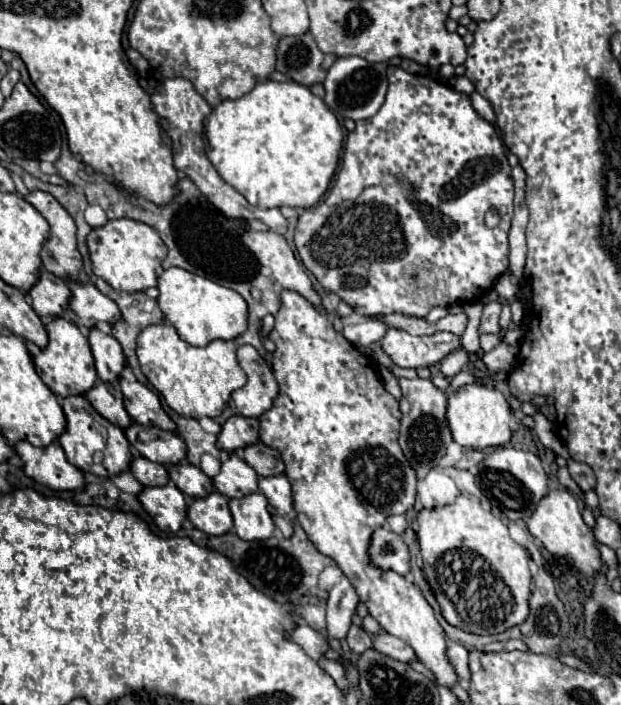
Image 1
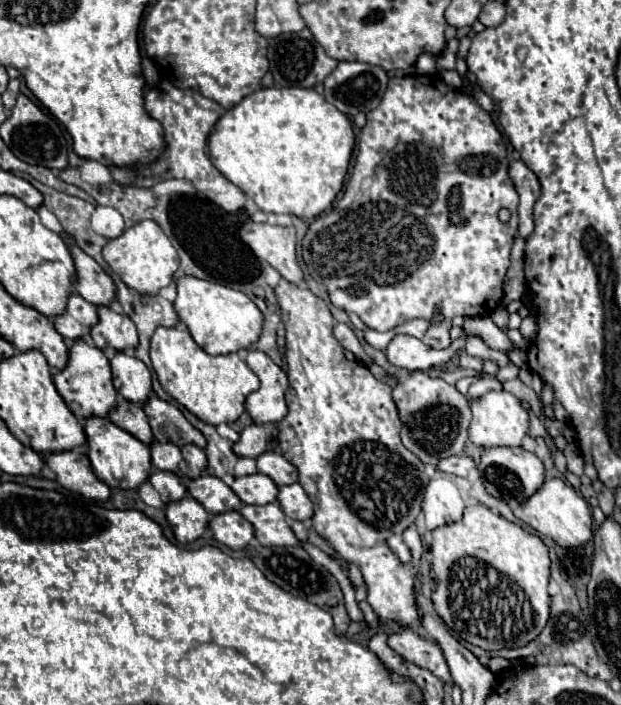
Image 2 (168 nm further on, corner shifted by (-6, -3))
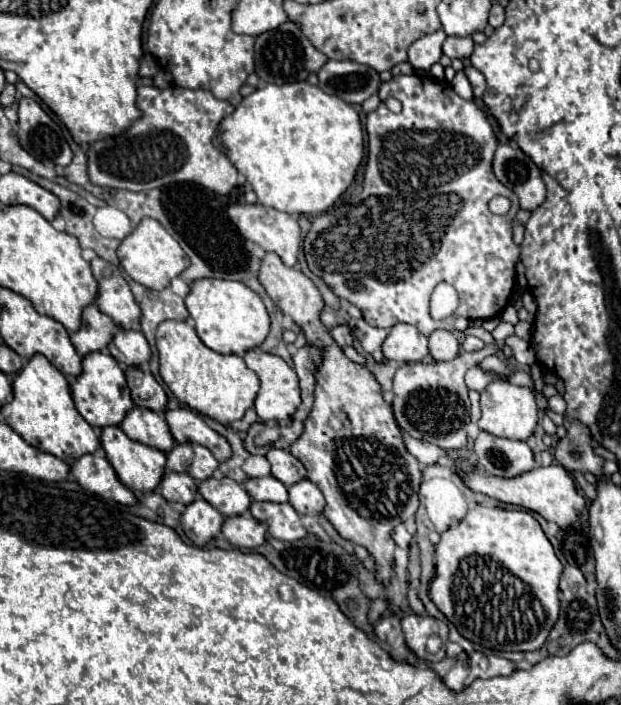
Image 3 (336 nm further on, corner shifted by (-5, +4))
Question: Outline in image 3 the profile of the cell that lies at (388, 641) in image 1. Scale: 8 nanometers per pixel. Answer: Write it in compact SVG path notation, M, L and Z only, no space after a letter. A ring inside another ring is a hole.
M404 616L402 618L402 630L406 636L406 646L424 662L440 662L446 656L446 642L448 642L448 626L432 616ZM430 636L442 638L442 648L438 654L426 652L426 640Z

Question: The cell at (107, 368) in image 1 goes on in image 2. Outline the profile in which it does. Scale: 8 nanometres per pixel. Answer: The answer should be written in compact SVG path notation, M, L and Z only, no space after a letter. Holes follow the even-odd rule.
M115 353L111 359L115 389L131 403L143 405L151 395L151 373L143 361L125 353Z

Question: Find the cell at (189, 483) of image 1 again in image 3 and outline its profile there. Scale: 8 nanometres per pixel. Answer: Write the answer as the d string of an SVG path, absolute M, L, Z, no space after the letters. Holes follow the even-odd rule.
M212 476L204 482L198 482L198 492L224 516L246 514L252 502L244 486L226 476Z

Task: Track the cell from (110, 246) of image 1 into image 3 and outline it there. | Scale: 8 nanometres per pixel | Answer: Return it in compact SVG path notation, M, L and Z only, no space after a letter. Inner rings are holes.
M144 218L118 246L116 250L122 268L126 274L136 280L138 284L150 288L150 290L164 290L174 276L178 276L186 266L188 258L180 244L162 228L162 224L154 218Z

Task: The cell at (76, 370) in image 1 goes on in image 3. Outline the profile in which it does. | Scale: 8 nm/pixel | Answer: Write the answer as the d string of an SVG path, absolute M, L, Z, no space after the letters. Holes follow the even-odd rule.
M90 352L82 358L82 372L70 382L72 398L82 418L92 426L118 426L132 408L130 390L126 386L124 370L108 352Z

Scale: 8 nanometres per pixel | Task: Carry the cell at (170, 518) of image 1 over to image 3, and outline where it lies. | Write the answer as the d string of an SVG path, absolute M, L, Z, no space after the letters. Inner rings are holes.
M196 498L192 504L186 506L186 510L180 516L180 522L186 536L196 546L204 546L210 538L214 538L220 532L224 516L204 498Z

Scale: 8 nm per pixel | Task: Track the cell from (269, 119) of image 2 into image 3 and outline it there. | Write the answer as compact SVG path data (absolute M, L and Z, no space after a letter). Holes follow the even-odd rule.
M290 82L290 84L282 84L282 86L278 86L278 84L266 84L262 88L256 88L252 94L248 94L248 96L242 98L242 102L234 108L234 112L230 116L226 116L220 122L218 130L220 130L220 144L226 150L228 160L250 182L252 190L258 196L258 202L262 206L266 206L266 208L274 208L274 210L288 212L288 214L310 214L310 216L316 216L316 214L326 212L340 198L340 194L352 184L356 168L360 166L362 156L364 156L364 136L362 136L362 124L360 124L358 112L350 104L346 104L342 98L330 96L324 90L320 90L318 86L310 86L308 82Z

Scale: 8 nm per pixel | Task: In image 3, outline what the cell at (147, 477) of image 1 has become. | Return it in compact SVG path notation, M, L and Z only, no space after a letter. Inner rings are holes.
M166 472L160 482L160 492L168 502L190 504L198 496L198 486L188 474Z

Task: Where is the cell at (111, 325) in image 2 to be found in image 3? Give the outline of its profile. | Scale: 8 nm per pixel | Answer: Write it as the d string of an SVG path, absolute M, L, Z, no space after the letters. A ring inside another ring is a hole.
M118 326L112 340L108 342L108 352L124 366L140 366L150 360L150 348L140 330L124 330Z

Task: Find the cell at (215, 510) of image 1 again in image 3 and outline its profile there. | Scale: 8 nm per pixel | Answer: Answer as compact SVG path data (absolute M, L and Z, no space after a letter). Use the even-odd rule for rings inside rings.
M240 514L240 516L230 516L222 524L222 534L224 538L238 546L238 548L256 548L264 542L268 526L250 514Z

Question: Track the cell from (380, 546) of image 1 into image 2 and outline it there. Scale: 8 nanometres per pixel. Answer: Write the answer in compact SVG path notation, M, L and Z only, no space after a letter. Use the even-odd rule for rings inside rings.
M393 535L393 537L389 537L387 543L389 543L391 551L393 551L403 563L409 563L409 561L411 561L411 551L409 551L409 547L405 545L405 541L403 541L401 535Z

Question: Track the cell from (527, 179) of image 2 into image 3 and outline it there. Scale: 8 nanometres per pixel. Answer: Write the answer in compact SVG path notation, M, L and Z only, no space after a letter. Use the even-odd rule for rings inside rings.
M500 144L494 156L494 174L504 186L514 186L522 210L532 212L544 202L546 188L540 170L520 148Z

